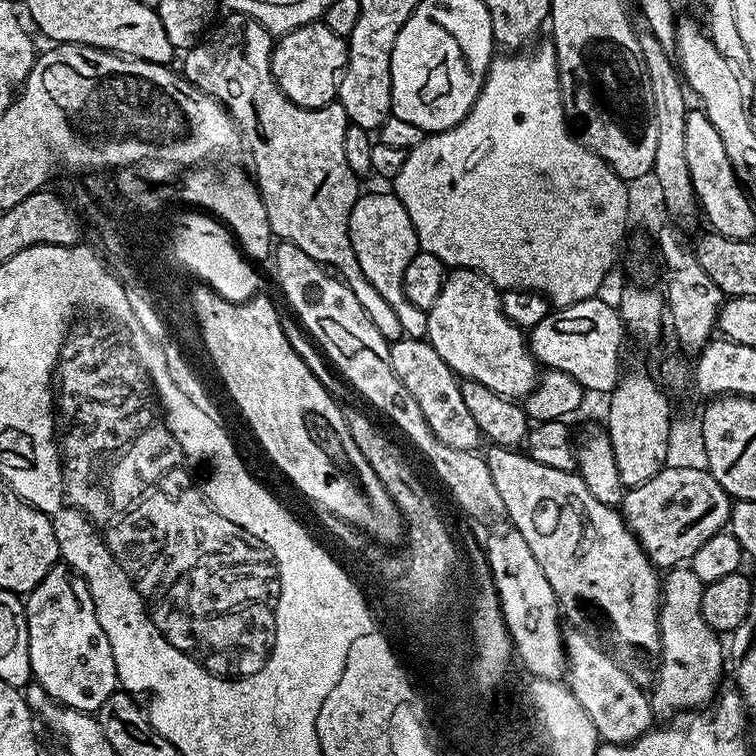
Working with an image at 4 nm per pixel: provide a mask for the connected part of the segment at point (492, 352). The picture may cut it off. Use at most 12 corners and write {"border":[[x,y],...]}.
{"border":[[452,268],[428,343],[457,377],[524,398],[538,361],[501,289]]}

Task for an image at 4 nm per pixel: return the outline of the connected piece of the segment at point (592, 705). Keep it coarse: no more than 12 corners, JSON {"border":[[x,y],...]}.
{"border":[[585,632],[564,638],[566,683],[605,744],[654,724],[641,685]]}

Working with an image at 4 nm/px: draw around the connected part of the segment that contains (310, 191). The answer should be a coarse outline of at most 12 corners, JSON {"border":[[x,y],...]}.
{"border":[[229,11],[182,75],[228,111],[273,237],[335,270],[390,342],[362,274],[338,102],[303,108],[273,33]]}

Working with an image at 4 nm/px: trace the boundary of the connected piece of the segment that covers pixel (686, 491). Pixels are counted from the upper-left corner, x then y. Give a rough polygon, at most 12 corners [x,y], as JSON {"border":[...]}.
{"border":[[665,467],[618,511],[660,570],[729,527],[708,469]]}

